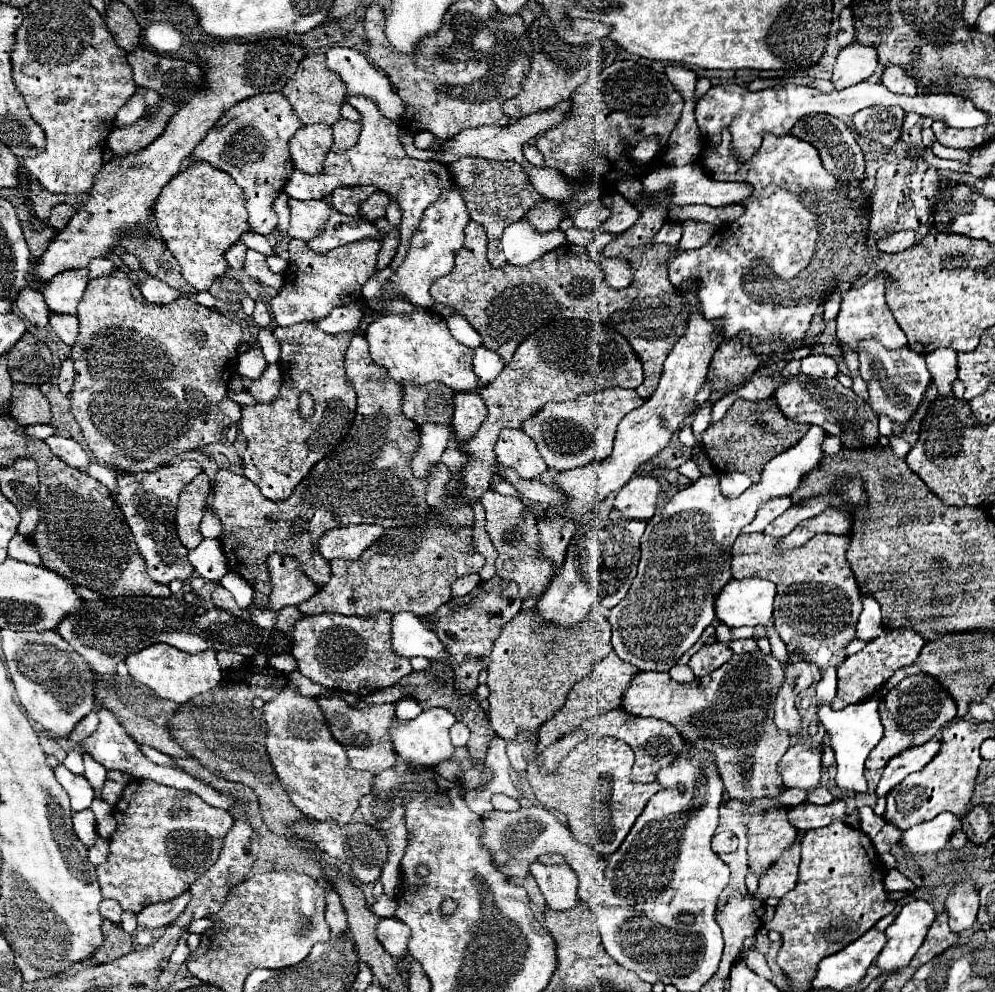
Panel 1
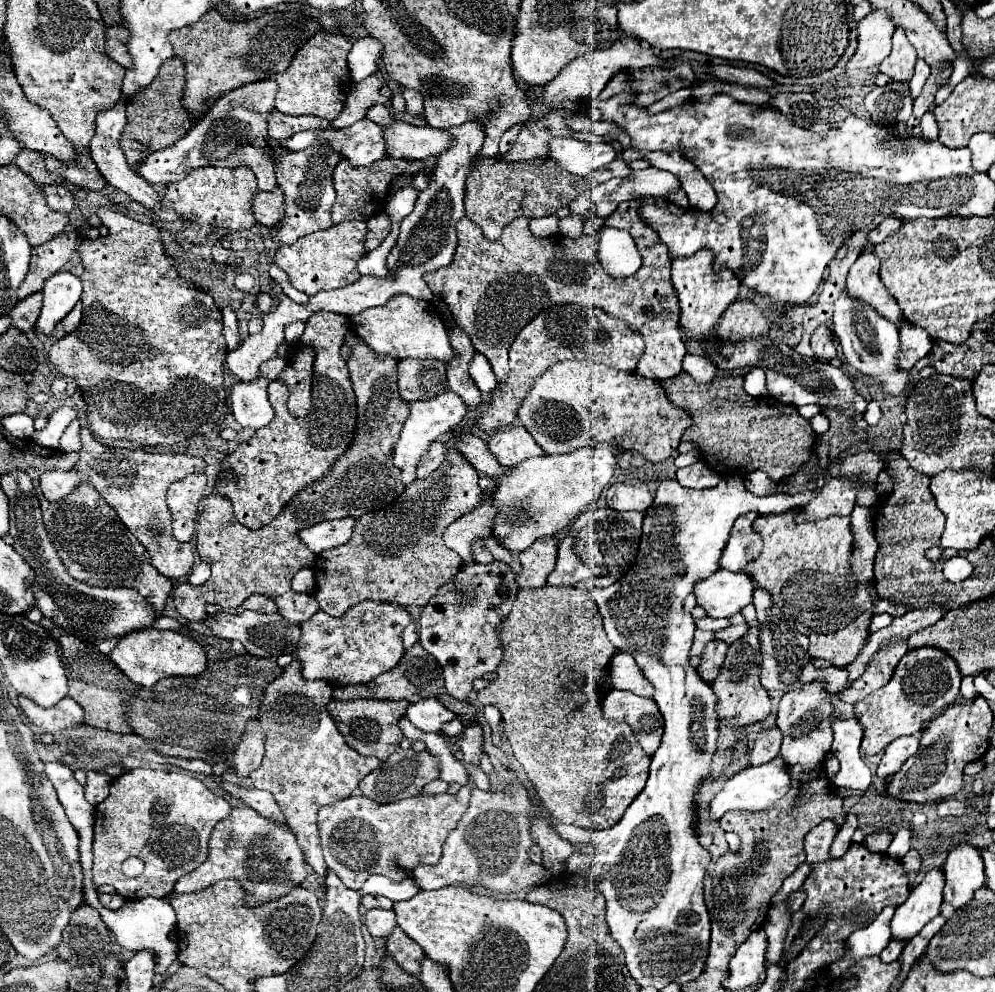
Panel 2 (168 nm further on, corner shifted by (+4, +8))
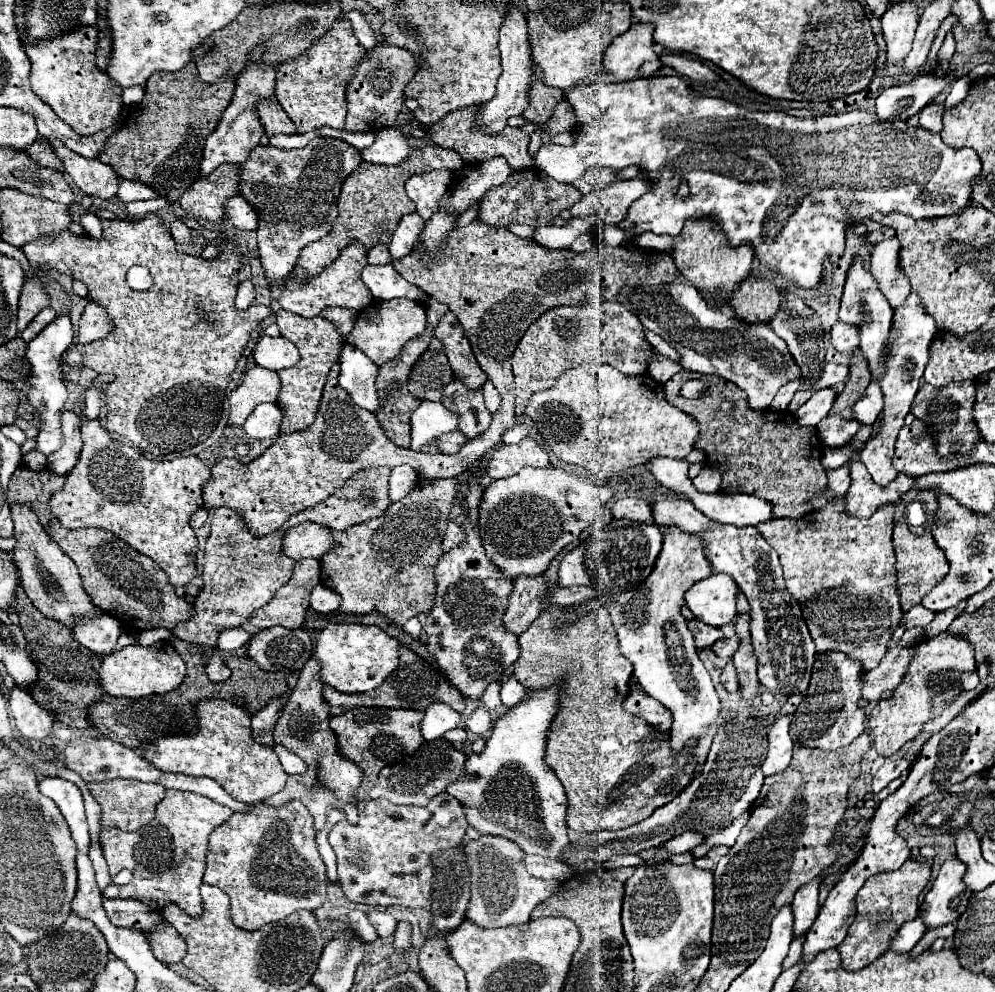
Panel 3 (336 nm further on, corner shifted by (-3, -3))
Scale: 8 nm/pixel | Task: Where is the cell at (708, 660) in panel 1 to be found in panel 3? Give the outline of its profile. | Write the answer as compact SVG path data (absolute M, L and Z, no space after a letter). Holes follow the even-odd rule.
M728 662L726 664L726 668L722 670L722 684L724 684L724 688L728 690L728 692L736 692L738 688L740 688L740 684L738 684L738 678L736 678L736 668L734 668L734 664L732 662Z

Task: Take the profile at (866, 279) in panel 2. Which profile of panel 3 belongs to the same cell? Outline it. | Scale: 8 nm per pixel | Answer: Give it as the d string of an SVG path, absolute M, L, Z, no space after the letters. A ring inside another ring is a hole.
M894 236L874 246L870 260L870 272L878 280L880 290L888 298L892 308L898 308L910 294L910 280L902 274L902 268L898 266L898 250L898 238Z

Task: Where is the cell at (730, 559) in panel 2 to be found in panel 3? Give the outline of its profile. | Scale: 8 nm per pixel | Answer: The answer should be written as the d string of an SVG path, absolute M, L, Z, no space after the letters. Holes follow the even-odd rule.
M654 494L648 502L652 506L652 516L658 526L678 526L680 530L698 536L704 544L706 558L712 564L712 570L730 574L738 588L746 594L750 602L750 634L758 660L760 684L766 686L770 692L782 696L804 694L812 676L816 648L802 618L800 602L786 590L778 554L762 540L754 526L736 528L732 524L716 524L680 494Z

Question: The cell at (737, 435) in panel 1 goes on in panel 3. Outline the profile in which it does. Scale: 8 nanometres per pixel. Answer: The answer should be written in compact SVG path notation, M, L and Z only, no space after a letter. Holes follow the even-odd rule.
M690 370L674 374L664 384L664 394L672 406L690 414L690 418L698 422L700 432L696 438L696 450L702 450L708 466L720 470L720 492L752 494L768 500L772 504L774 518L802 518L808 514L806 502L810 502L814 494L822 494L822 490L826 490L826 472L820 464L822 444L818 440L818 432L810 426L798 426L792 412L756 412L748 408L746 394L732 382L720 376L702 376ZM688 380L706 382L706 396L696 400L684 398L680 388ZM724 400L734 400L734 408L728 414L720 414L720 404Z

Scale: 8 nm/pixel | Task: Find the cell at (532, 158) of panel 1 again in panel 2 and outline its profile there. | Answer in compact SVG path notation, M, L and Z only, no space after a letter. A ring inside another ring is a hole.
M513 125L511 129L507 129L507 131L503 133L501 143L499 143L499 153L501 153L501 155L505 155L505 153L513 147L513 143L515 143L515 139L517 139L517 135L519 135L519 129L521 129L521 125Z

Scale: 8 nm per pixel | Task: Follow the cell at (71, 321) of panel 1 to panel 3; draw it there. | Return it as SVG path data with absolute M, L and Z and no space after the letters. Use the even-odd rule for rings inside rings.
M88 302L80 324L78 324L78 342L88 344L92 340L100 340L106 336L106 332L112 328L112 320L106 314L106 308L100 306L98 302Z

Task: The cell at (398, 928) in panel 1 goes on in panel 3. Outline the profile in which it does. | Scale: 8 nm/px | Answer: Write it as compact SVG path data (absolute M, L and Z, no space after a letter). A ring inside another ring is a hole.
M372 910L372 912L368 912L368 920L370 920L370 924L378 930L378 934L380 934L382 938L392 936L394 930L396 930L396 920L394 920L390 914L386 914L386 912Z

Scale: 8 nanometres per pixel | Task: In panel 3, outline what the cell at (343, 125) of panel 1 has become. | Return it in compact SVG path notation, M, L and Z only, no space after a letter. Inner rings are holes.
M386 42L376 44L374 50L366 52L358 66L354 66L354 78L346 88L346 130L350 132L376 132L388 126L394 126L402 102L404 102L404 86L418 72L418 64L414 56L406 48L390 46Z

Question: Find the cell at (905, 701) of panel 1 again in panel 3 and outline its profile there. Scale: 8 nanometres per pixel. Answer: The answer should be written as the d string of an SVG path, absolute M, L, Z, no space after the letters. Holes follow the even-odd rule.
M942 632L934 638L924 638L914 646L914 654L908 666L908 672L904 674L904 680L894 688L894 694L890 700L878 702L878 706L868 716L870 736L874 740L874 748L882 756L892 756L898 752L906 742L914 740L922 726L938 716L946 702L954 700L960 694L960 676L964 672L974 672L976 660L974 660L974 646L970 640L960 638L952 632Z

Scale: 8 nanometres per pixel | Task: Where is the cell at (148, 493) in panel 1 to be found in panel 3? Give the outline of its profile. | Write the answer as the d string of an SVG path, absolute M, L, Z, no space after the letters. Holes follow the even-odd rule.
M82 402L74 404L74 414L80 416L80 432L82 432L82 452L70 474L66 476L64 488L52 496L50 508L52 514L60 520L62 526L74 528L106 528L134 550L152 558L170 578L172 586L186 586L190 580L196 578L196 550L198 540L194 530L190 528L190 516L202 508L202 482L210 478L210 468L198 456L176 458L170 462L148 460L138 450L122 444L120 440L112 438L106 428L98 420L88 420L82 414Z

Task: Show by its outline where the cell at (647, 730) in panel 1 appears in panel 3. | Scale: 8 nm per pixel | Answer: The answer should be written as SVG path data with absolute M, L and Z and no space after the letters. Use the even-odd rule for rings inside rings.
M640 690L630 692L624 702L624 708L630 714L636 714L636 716L644 718L646 722L658 726L662 732L668 732L672 726L670 710L666 710L666 706L662 706L658 700L650 698L646 692L640 692Z

